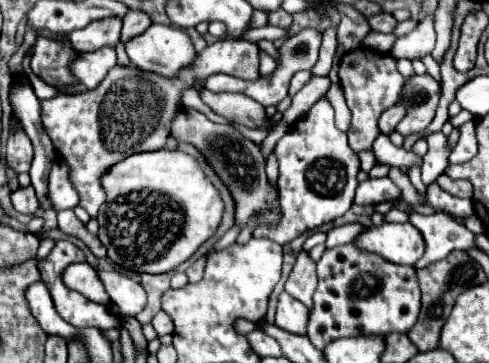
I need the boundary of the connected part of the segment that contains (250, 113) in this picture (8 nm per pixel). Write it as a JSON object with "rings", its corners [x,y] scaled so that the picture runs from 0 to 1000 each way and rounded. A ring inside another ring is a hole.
{"rings":[[[411,242],[407,264],[419,292],[427,292],[440,314],[448,314],[472,336],[501,342],[509,353],[526,353],[526,347],[546,342],[546,320],[538,309],[542,298],[497,259],[468,259],[468,253],[440,259],[440,253]]]}

